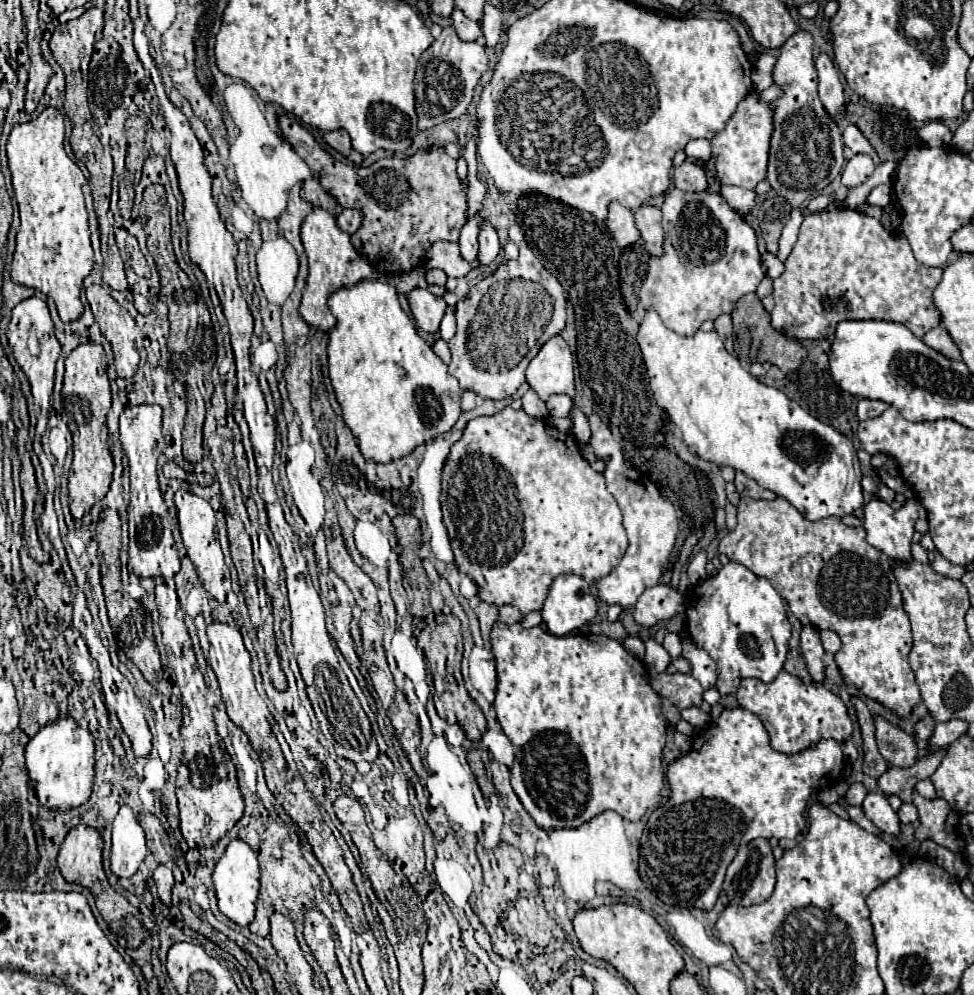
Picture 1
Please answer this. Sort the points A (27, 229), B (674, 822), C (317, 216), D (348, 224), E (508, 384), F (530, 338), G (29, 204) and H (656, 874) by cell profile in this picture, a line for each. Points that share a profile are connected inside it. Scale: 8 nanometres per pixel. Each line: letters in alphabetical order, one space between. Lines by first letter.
A G
B H
C
D
E F

